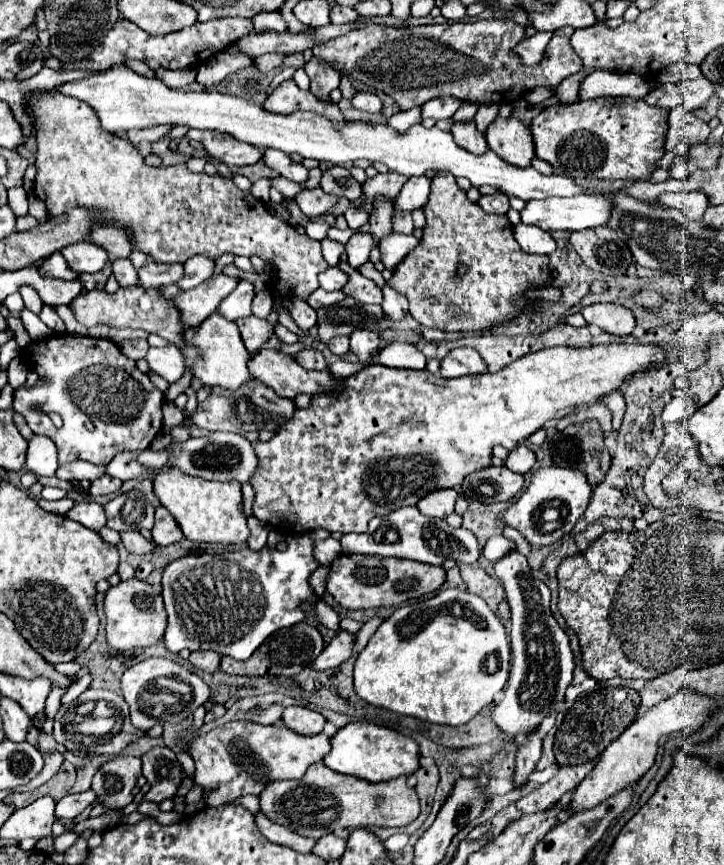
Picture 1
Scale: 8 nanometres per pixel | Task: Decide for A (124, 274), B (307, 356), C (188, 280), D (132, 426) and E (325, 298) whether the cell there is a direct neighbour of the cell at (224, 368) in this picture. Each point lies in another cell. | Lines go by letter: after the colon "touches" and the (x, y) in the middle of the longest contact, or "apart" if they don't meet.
A: apart
B: apart
C: apart
D: apart
E: apart

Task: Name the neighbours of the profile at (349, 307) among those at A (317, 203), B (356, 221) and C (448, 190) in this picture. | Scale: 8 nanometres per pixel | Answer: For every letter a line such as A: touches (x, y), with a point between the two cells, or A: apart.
A: apart
B: apart
C: touches (413, 318)

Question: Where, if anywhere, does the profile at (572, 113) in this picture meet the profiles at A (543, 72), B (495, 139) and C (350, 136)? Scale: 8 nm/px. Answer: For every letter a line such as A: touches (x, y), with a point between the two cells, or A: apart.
A: apart
B: touches (533, 141)
C: touches (564, 175)

